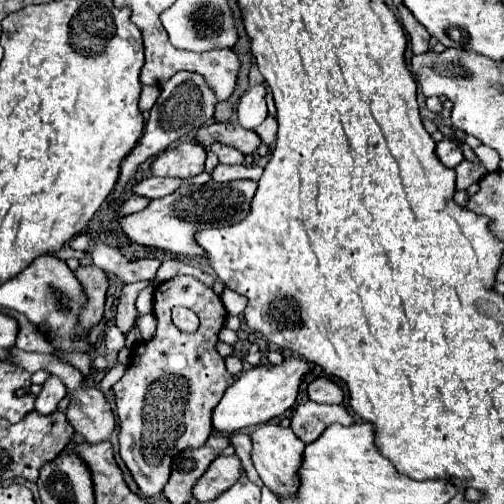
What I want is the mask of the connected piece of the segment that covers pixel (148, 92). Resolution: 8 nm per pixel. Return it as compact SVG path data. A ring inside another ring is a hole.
M142 86L142 94L140 94L140 102L138 102L140 110L142 110L142 112L148 112L148 110L152 108L152 104L156 102L158 94L160 94L160 90L158 90L158 88L152 88L152 86Z

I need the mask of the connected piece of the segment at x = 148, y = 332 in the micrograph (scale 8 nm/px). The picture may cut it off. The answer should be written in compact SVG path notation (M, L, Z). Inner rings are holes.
M152 312L142 314L142 316L138 318L138 330L140 330L140 334L142 334L144 340L150 340L150 338L154 336L154 330L156 330L156 318L154 318Z

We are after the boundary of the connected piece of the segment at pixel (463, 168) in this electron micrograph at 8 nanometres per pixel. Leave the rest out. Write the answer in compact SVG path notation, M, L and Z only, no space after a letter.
M462 160L454 170L456 170L456 190L466 190L472 182L478 182L486 174L484 166L472 164L468 160Z

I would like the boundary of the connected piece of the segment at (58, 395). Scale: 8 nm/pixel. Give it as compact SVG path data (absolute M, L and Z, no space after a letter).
M52 376L44 382L42 392L36 398L36 412L40 414L52 414L58 410L60 400L66 396L66 386L62 384L60 378Z

